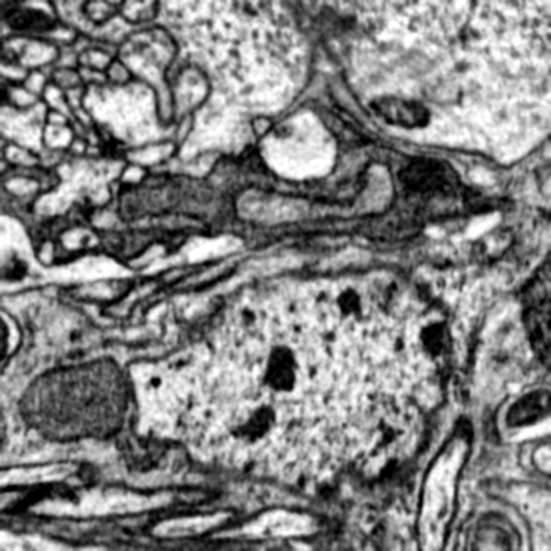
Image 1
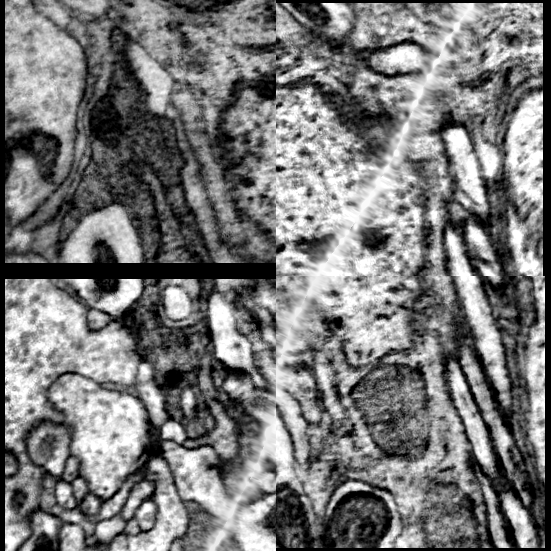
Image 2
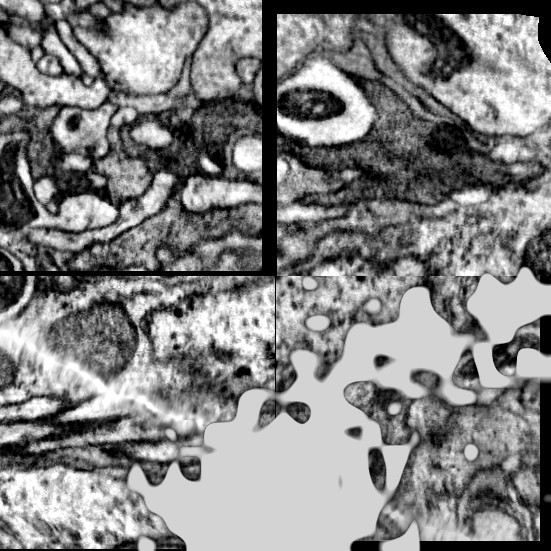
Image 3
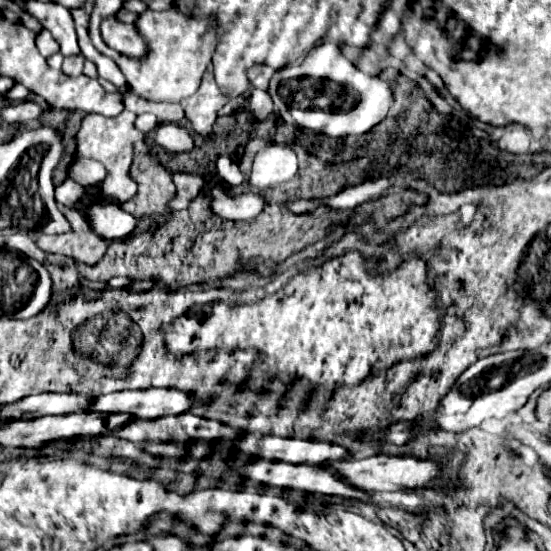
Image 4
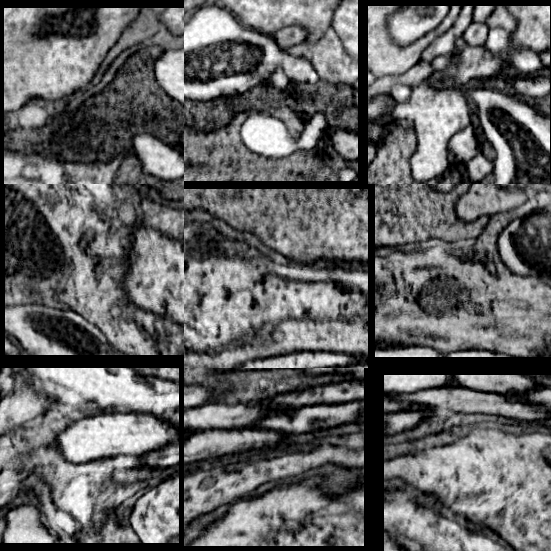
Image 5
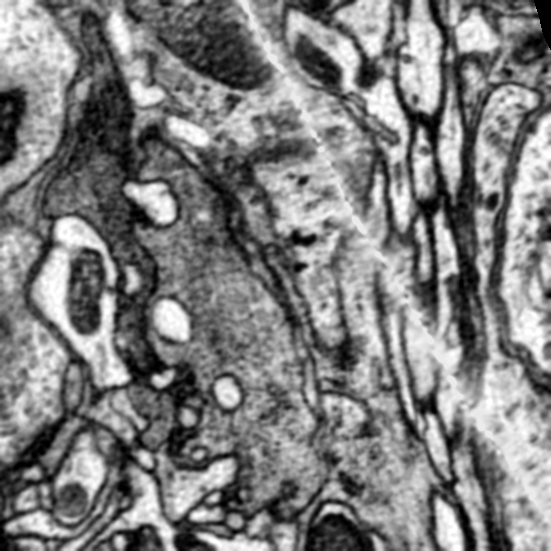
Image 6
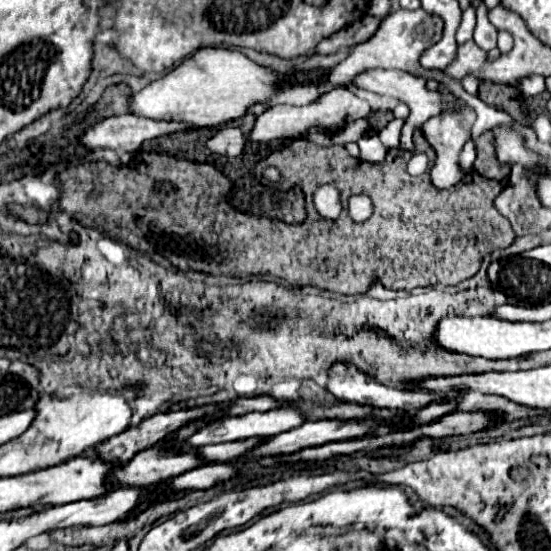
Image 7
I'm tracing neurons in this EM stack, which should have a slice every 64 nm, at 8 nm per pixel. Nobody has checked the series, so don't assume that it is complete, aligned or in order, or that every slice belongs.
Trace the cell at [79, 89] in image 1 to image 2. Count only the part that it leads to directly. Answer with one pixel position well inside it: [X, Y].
[109, 507]

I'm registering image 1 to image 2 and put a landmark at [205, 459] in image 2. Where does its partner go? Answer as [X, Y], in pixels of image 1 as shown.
[97, 200]

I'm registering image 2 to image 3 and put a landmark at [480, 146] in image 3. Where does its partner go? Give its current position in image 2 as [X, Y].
[104, 84]

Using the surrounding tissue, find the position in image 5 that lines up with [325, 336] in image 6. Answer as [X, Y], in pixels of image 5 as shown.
[324, 292]

